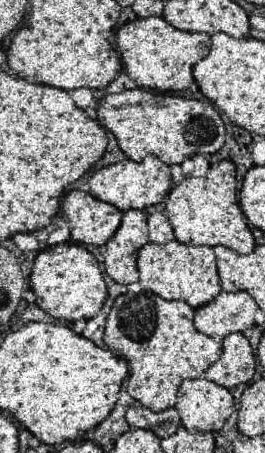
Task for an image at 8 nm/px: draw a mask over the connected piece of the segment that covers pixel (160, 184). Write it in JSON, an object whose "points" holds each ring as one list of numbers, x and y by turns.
{"points":[[154,155,142,161,118,161,94,171,88,181,88,192,98,201,110,203,120,211,144,209,164,202,168,191,170,167,160,163]]}

